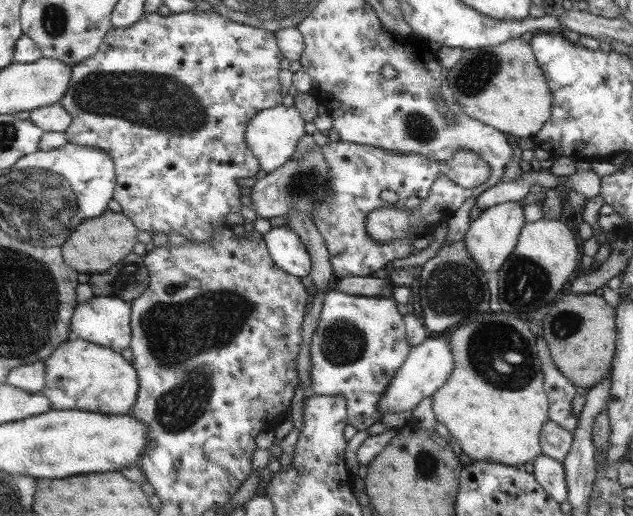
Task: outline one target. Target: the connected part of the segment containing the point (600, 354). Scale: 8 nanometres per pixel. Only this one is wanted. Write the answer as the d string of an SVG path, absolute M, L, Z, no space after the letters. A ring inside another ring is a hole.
M566 292L548 307L546 316L542 318L542 338L549 347L549 356L556 364L558 372L573 385L588 388L598 383L604 375L610 374L617 340L616 312L599 295Z

